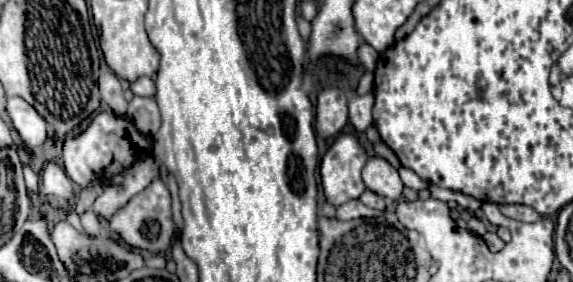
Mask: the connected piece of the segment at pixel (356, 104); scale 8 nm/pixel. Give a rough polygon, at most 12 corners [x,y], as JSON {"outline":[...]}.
{"outline":[[374,95],[348,103],[350,123],[358,133],[372,125]]}

